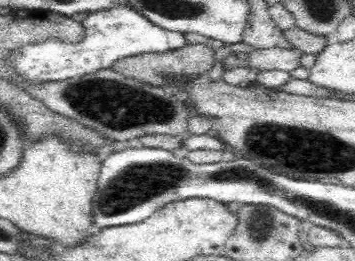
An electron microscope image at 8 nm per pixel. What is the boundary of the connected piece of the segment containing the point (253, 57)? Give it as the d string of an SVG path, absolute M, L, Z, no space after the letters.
M268 48L254 50L248 54L248 59L242 65L258 68L258 71L265 69L277 69L291 73L293 69L301 66L304 53L297 48Z

